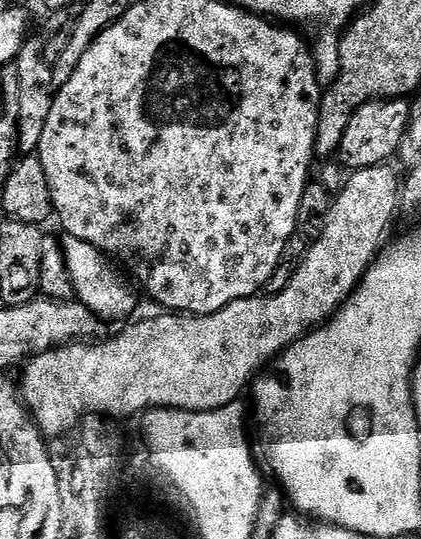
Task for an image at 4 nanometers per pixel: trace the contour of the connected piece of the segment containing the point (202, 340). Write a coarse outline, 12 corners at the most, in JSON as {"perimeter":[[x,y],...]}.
{"perimeter":[[358,169],[283,291],[28,358],[46,438],[206,413],[325,324],[386,240],[403,181]]}

